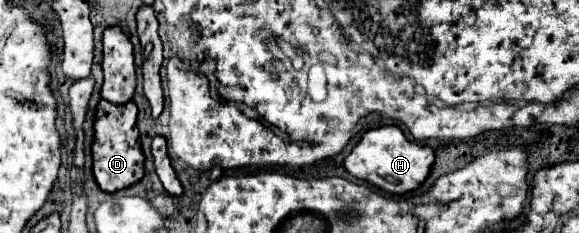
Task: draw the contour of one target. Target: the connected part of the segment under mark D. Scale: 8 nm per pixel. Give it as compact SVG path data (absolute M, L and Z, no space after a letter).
M100 100L94 118L94 142L92 142L92 170L98 186L104 192L118 192L136 184L144 176L144 154L140 148L140 134L136 128L138 108L134 102L112 104Z

